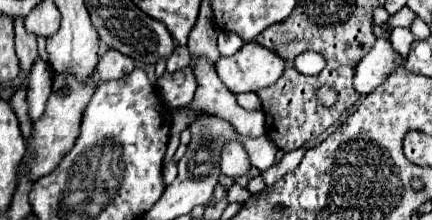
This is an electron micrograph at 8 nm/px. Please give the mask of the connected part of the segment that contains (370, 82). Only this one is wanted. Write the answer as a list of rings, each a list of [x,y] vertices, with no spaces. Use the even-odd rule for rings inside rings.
[[[378,39],[372,51],[358,63],[354,75],[354,89],[362,95],[372,93],[388,75],[402,67],[402,55],[394,51],[390,41]]]

